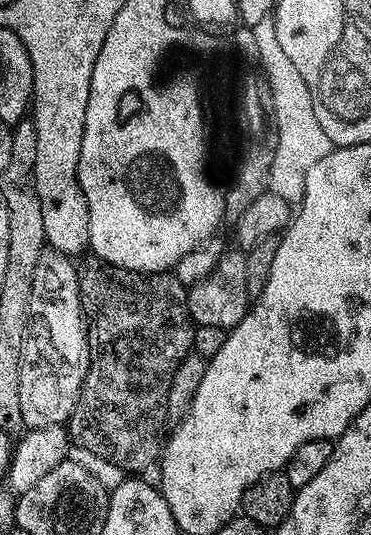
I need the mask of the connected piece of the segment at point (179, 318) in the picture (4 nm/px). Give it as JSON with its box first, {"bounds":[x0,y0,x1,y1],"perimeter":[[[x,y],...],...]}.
{"bounds":[68,257,195,473],"perimeter":[[[90,257],[86,264],[78,267],[78,284],[80,285],[80,301],[82,302],[82,314],[88,320],[86,336],[90,346],[90,368],[86,374],[86,380],[82,386],[82,392],[78,394],[78,403],[74,406],[74,412],[68,420],[68,434],[75,448],[90,450],[97,457],[107,458],[113,465],[123,468],[126,473],[142,473],[145,467],[150,467],[159,462],[164,446],[164,436],[168,431],[166,406],[168,405],[168,385],[172,381],[172,373],[180,365],[180,361],[186,355],[191,354],[194,345],[195,324],[190,317],[190,310],[186,304],[187,287],[172,273],[165,271],[129,271],[123,267],[114,267],[110,263],[103,263],[97,257]]]}

